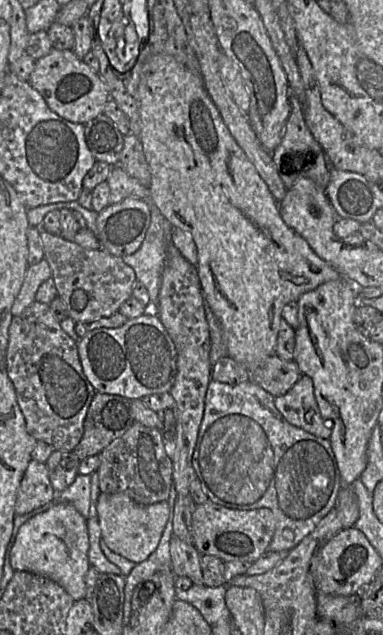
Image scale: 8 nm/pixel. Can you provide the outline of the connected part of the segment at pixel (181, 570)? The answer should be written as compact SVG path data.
M176 536L170 541L172 572L176 577L187 577L193 584L202 585L203 575L200 565L201 554L193 543L187 543Z

